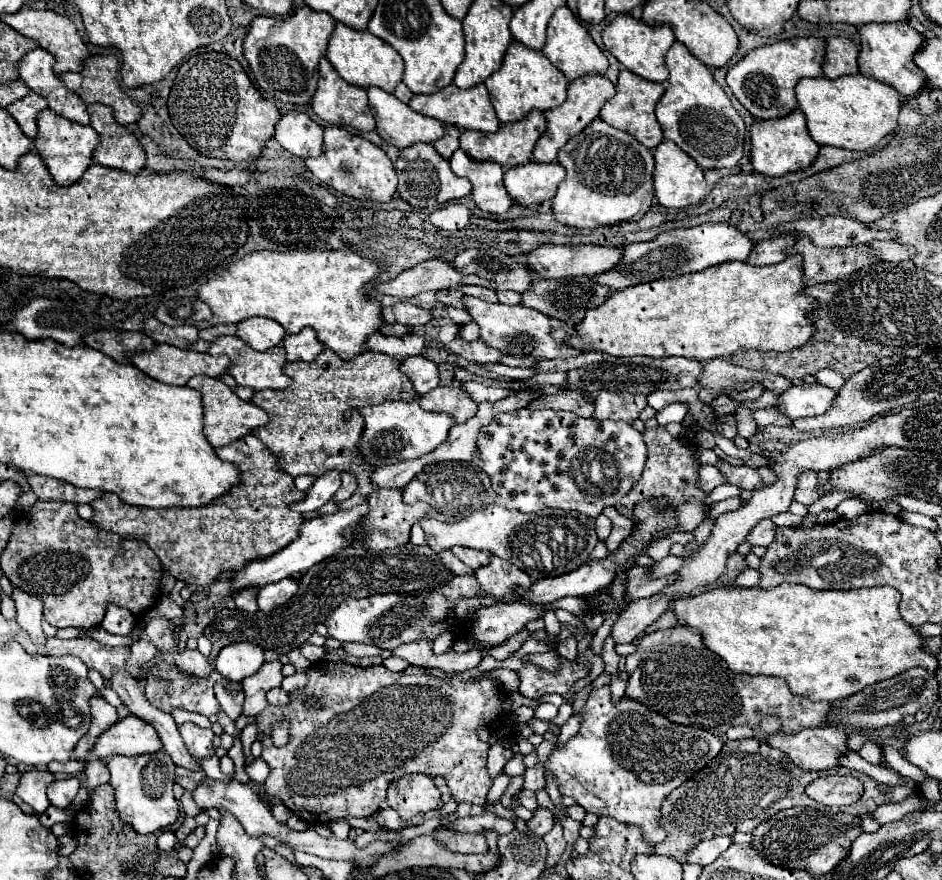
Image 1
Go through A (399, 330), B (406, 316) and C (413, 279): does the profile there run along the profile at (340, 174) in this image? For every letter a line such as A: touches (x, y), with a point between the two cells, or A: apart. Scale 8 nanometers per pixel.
A: apart
B: apart
C: apart

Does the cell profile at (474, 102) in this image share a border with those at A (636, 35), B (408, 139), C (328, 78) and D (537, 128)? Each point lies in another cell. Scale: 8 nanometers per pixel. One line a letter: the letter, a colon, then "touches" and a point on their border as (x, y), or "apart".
A: apart
B: touches (425, 114)
C: apart
D: touches (482, 132)

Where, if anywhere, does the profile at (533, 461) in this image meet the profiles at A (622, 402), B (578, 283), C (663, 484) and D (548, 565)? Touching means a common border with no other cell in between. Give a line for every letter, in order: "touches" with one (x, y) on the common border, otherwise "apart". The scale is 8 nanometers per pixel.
A: touches (611, 420)
B: apart
C: touches (640, 475)
D: touches (537, 510)

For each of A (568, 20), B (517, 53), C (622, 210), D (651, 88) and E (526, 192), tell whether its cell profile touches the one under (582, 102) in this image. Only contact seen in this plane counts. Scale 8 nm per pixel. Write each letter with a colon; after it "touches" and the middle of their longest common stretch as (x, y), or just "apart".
A: touches (587, 74)
B: touches (562, 103)
C: touches (573, 136)
D: touches (607, 100)
E: touches (542, 162)

